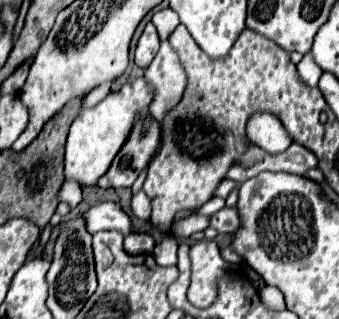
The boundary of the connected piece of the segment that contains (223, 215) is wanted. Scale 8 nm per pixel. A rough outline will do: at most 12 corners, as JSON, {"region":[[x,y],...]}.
{"region":[[235,208],[211,216],[211,226],[221,234],[235,234],[241,220]]}

